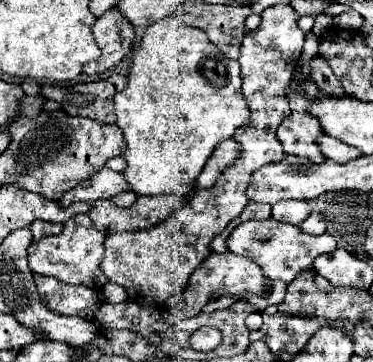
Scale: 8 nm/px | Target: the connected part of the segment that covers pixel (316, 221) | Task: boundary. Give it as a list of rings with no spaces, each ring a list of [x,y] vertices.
[[[313,211],[299,227],[301,227],[301,231],[307,231],[309,235],[321,235],[321,233],[325,233],[325,221],[323,221],[321,213],[317,213],[317,211]]]

